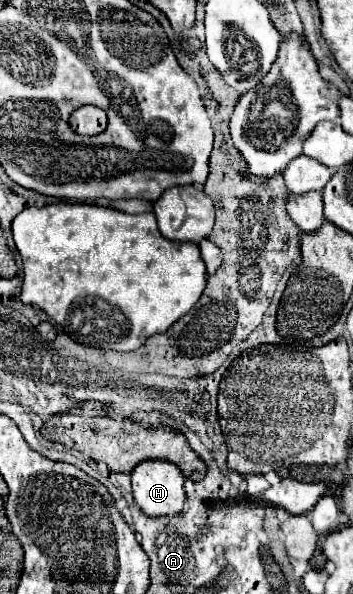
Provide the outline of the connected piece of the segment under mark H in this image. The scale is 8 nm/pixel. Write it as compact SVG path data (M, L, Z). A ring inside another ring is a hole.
M145 459L131 471L133 499L149 517L175 515L183 511L183 473L165 459Z

